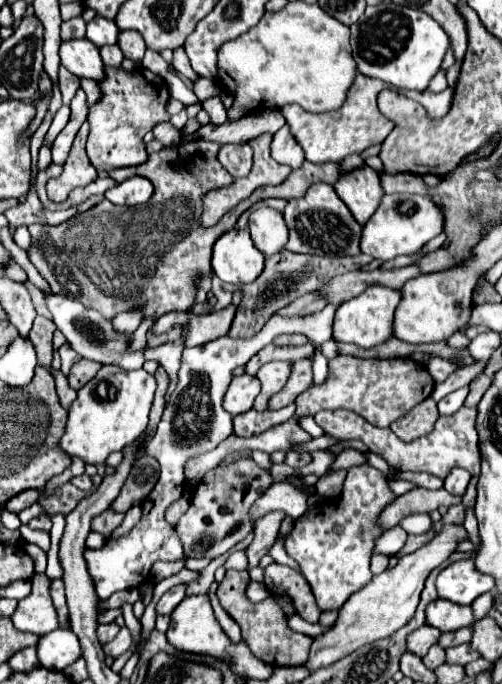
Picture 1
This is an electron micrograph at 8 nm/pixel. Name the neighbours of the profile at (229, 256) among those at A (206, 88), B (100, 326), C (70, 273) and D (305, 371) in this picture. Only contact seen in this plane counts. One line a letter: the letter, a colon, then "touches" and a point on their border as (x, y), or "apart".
A: apart
B: apart
C: touches (212, 248)
D: apart

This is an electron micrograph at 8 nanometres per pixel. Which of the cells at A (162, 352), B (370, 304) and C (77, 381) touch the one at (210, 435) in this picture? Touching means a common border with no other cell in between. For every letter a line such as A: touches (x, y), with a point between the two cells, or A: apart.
A: touches (176, 373)
B: touches (332, 323)
C: apart

